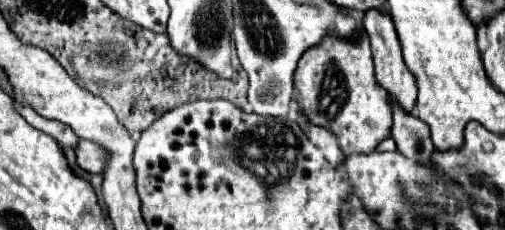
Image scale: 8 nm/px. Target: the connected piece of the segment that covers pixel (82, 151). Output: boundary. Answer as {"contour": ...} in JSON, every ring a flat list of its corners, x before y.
{"contour":[[82,139,76,149,78,149,76,151,76,163,80,169,84,169,88,173,102,173,104,163,106,163,106,155,96,143]]}

